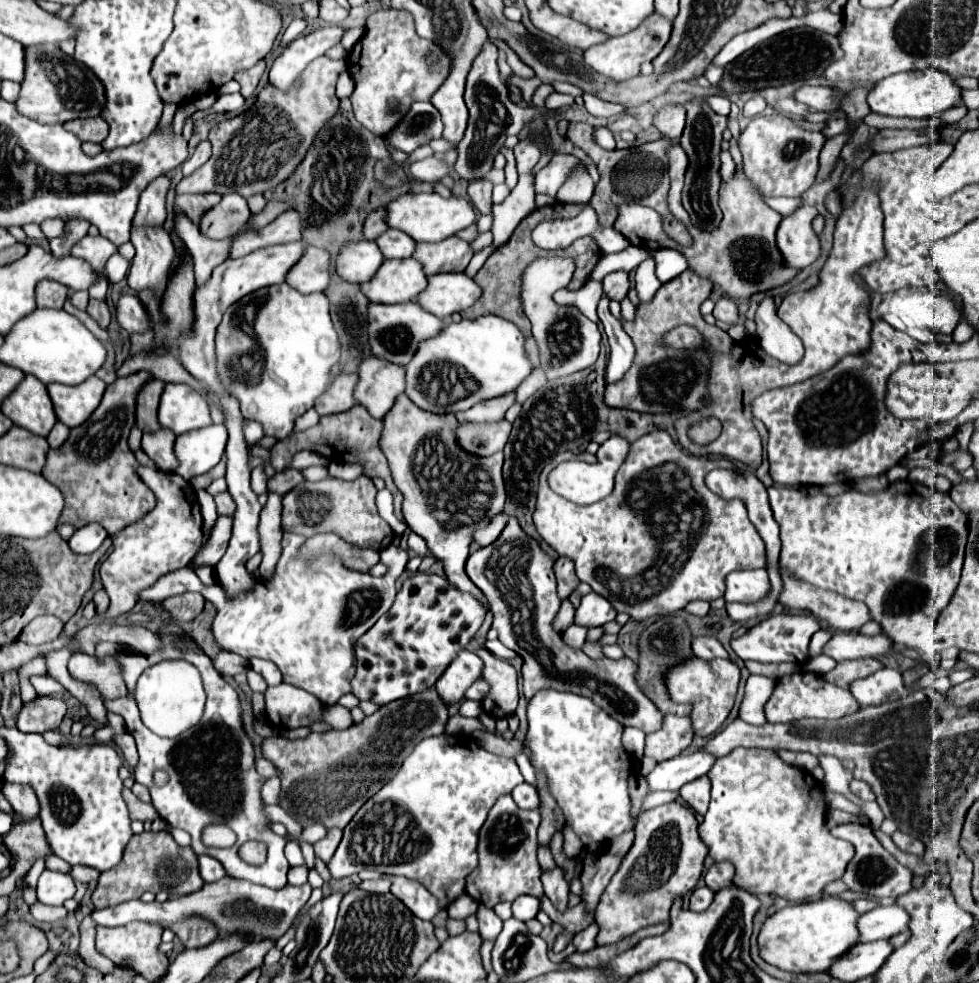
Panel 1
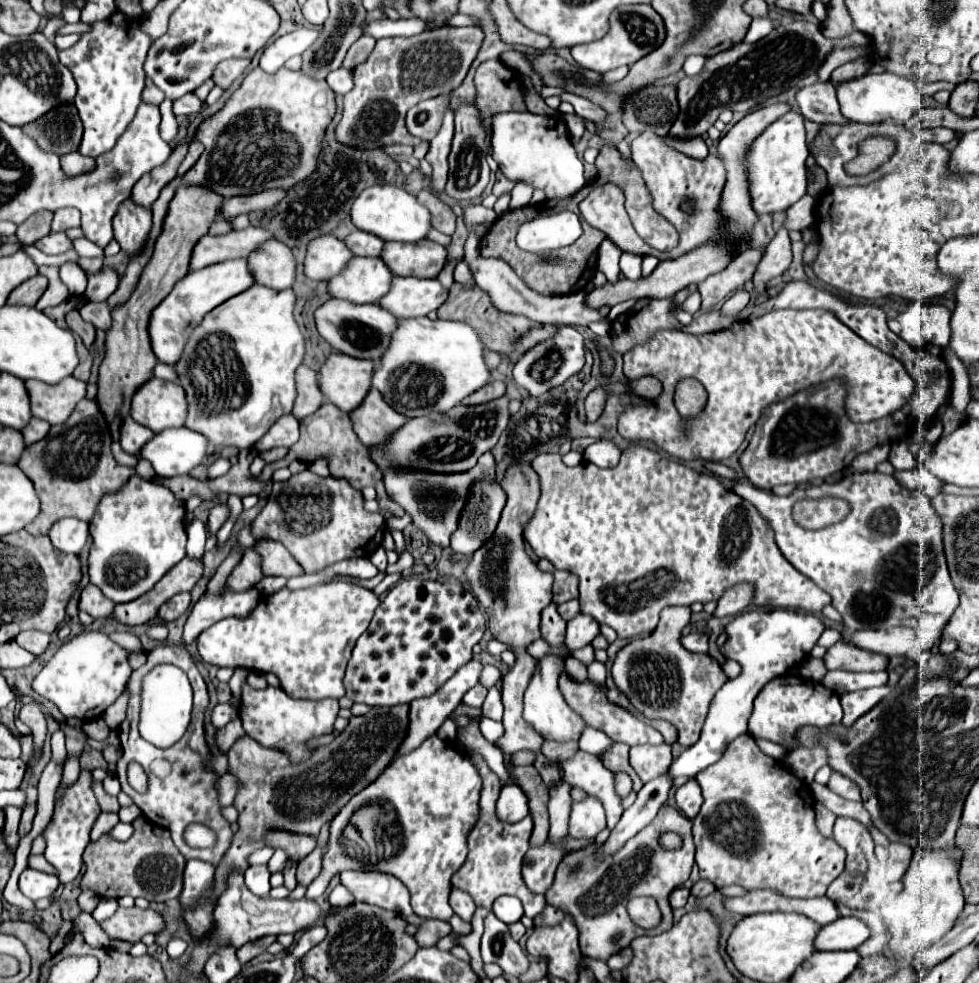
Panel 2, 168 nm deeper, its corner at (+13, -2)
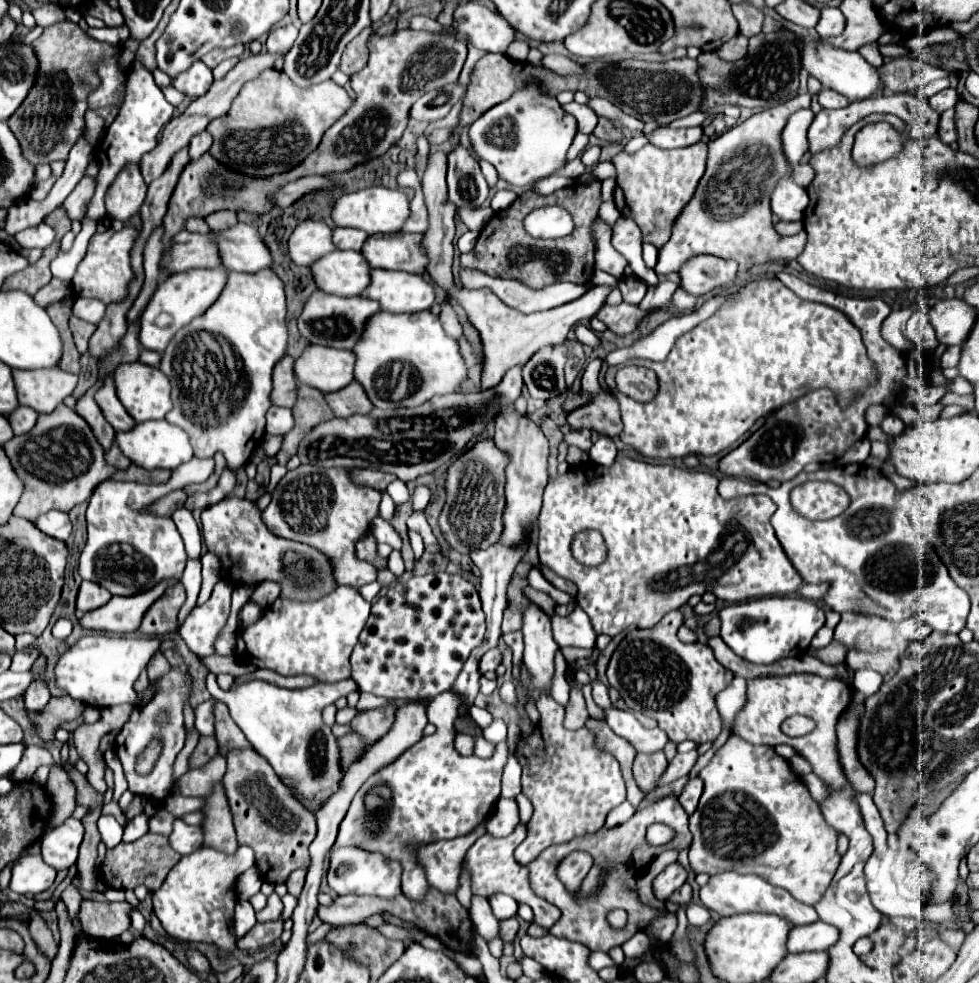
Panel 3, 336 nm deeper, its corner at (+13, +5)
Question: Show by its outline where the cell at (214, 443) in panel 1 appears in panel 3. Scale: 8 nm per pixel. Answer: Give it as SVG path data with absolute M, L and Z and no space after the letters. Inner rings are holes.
M166 420L140 422L134 426L134 430L116 434L116 444L122 450L122 454L126 454L126 458L130 458L132 464L142 466L144 470L156 470L156 468L174 470L174 466L180 466L192 458L192 446L190 446L188 434L182 428L178 428Z

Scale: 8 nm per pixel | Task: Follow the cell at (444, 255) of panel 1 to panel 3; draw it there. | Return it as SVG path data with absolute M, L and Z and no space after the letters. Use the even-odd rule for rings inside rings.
M372 234L366 238L366 246L362 246L362 256L370 262L370 268L424 274L426 254L420 240L422 234Z

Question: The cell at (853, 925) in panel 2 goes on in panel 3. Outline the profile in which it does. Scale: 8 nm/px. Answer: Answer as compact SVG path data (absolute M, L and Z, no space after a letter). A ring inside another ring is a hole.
M822 920L806 926L790 928L786 938L788 952L824 952L838 940L838 930Z

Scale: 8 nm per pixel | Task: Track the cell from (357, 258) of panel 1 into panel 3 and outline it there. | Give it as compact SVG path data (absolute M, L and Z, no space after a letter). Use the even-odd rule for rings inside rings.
M300 222L288 238L288 254L298 266L310 266L314 260L336 250L332 244L332 228L326 222Z

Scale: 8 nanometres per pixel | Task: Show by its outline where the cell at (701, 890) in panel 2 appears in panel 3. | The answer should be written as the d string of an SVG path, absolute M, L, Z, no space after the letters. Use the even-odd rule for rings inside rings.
M684 884L682 888L678 888L678 890L668 898L668 902L674 902L674 904L678 904L678 906L686 906L686 904L690 902L690 898L692 898L692 888L690 888L690 884Z

